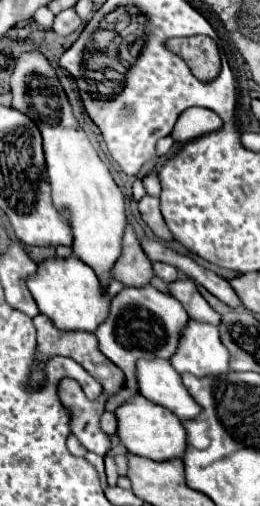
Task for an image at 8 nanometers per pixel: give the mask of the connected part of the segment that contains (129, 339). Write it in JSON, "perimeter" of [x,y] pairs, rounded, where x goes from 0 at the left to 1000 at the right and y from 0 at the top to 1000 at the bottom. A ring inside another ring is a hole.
{"perimeter":[[[562,563],[546,571],[523,567],[477,567],[423,603],[415,630],[369,650],[377,686],[385,694],[446,717],[477,741],[485,741],[485,765],[438,781],[408,796],[415,812],[438,812],[462,804],[462,796],[508,792],[508,785],[531,781],[531,749],[523,749],[523,713],[531,709],[654,709],[692,678],[692,658],[708,654],[723,638],[723,619],[685,599],[685,591],[662,591],[646,579],[615,579],[585,563]]]}

